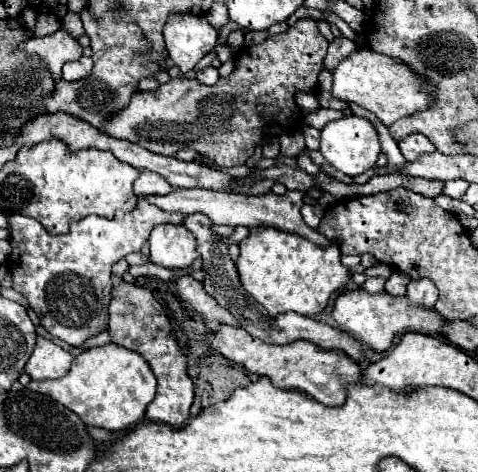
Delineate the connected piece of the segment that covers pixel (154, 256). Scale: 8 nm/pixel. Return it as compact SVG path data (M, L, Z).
M156 226L150 234L150 262L164 268L188 268L198 258L196 242L184 226Z

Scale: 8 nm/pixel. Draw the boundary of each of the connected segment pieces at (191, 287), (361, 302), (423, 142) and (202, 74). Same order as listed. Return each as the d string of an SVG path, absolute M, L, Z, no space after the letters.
M180 276L176 280L178 286L178 296L188 302L202 318L204 322L218 322L218 324L230 324L230 326L238 326L238 320L222 306L216 304L214 298L210 298L204 288L202 282L198 282L192 276Z
M362 288L358 290L350 290L344 292L336 298L334 302L334 310L332 310L332 318L336 320L336 324L348 332L352 338L356 338L360 344L372 348L374 352L384 352L392 346L392 340L402 334L402 332L424 332L424 334L440 334L442 328L442 316L436 310L424 308L424 306L410 306L406 296L398 296L392 298L386 292L380 294L368 294Z
M410 134L410 136L406 136L404 140L400 140L398 146L400 146L400 152L404 154L404 158L406 158L408 162L418 160L422 154L432 154L432 152L436 152L436 146L434 146L424 134Z
M210 66L210 68L204 68L204 70L200 70L200 72L196 72L196 80L202 82L202 84L206 84L206 86L216 84L218 78L220 78L220 74L218 74L218 70L212 68L212 66Z

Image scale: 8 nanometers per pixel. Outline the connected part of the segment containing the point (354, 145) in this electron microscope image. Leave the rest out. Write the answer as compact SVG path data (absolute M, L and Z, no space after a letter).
M344 116L340 120L328 122L322 130L322 146L320 146L322 156L326 162L330 162L336 170L348 174L348 176L358 176L368 168L374 168L378 156L380 156L380 142L374 126L360 116Z

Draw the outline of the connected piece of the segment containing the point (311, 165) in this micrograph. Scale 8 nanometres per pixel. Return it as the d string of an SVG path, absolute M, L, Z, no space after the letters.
M303 150L298 156L298 166L306 171L311 177L316 177L320 172L319 167L311 160L311 158Z

